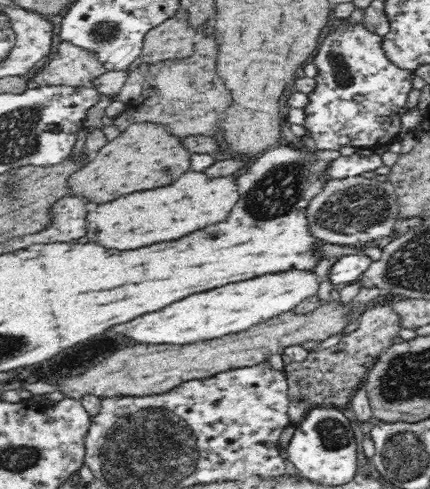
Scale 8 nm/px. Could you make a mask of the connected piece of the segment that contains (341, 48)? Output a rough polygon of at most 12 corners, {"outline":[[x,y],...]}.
{"outline":[[348,18],[314,57],[312,151],[399,137],[414,74]]}

